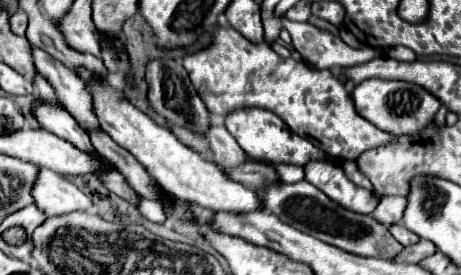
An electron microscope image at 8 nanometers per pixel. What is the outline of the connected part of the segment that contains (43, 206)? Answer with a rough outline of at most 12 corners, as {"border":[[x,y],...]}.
{"border":[[39,168],[31,196],[47,216],[87,210],[73,182]]}

